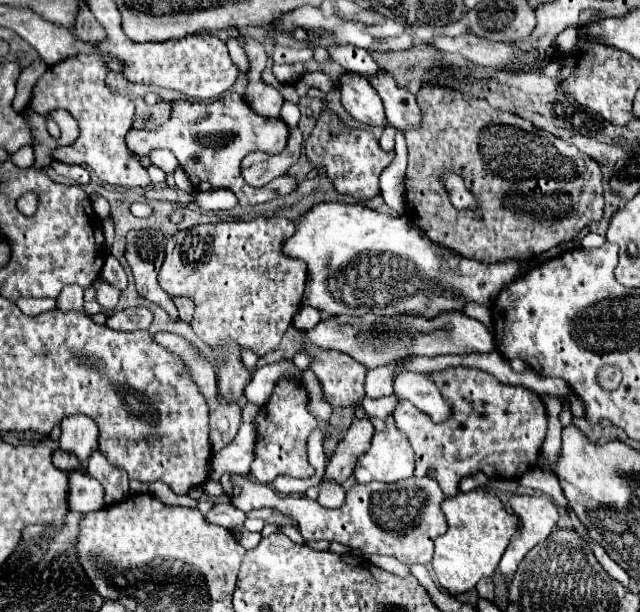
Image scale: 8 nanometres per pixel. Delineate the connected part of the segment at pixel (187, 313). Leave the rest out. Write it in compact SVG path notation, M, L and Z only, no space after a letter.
M173 298L173 304L177 306L179 310L179 320L183 322L189 322L193 318L193 308L195 308L195 302L191 298Z

